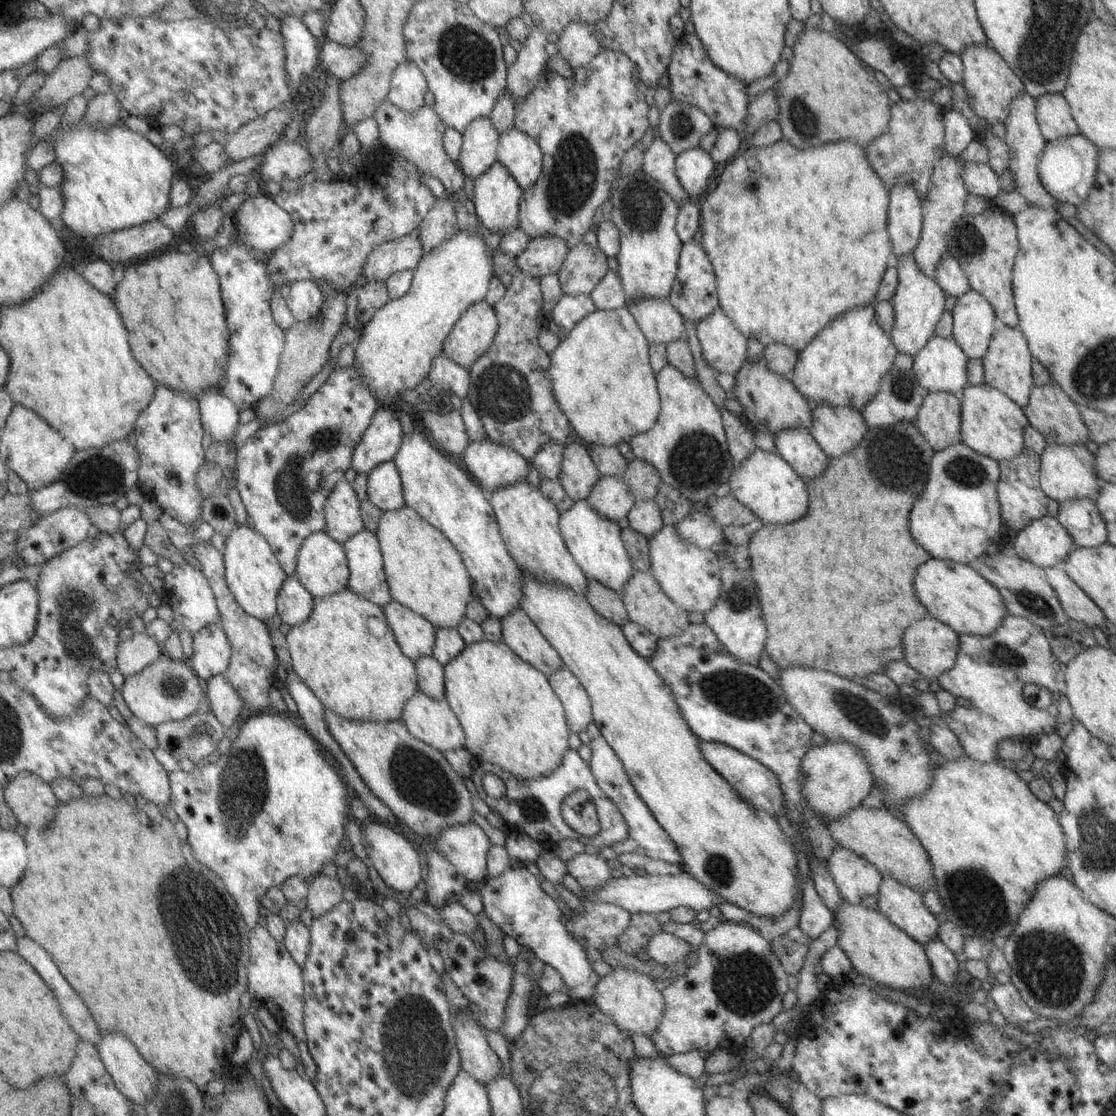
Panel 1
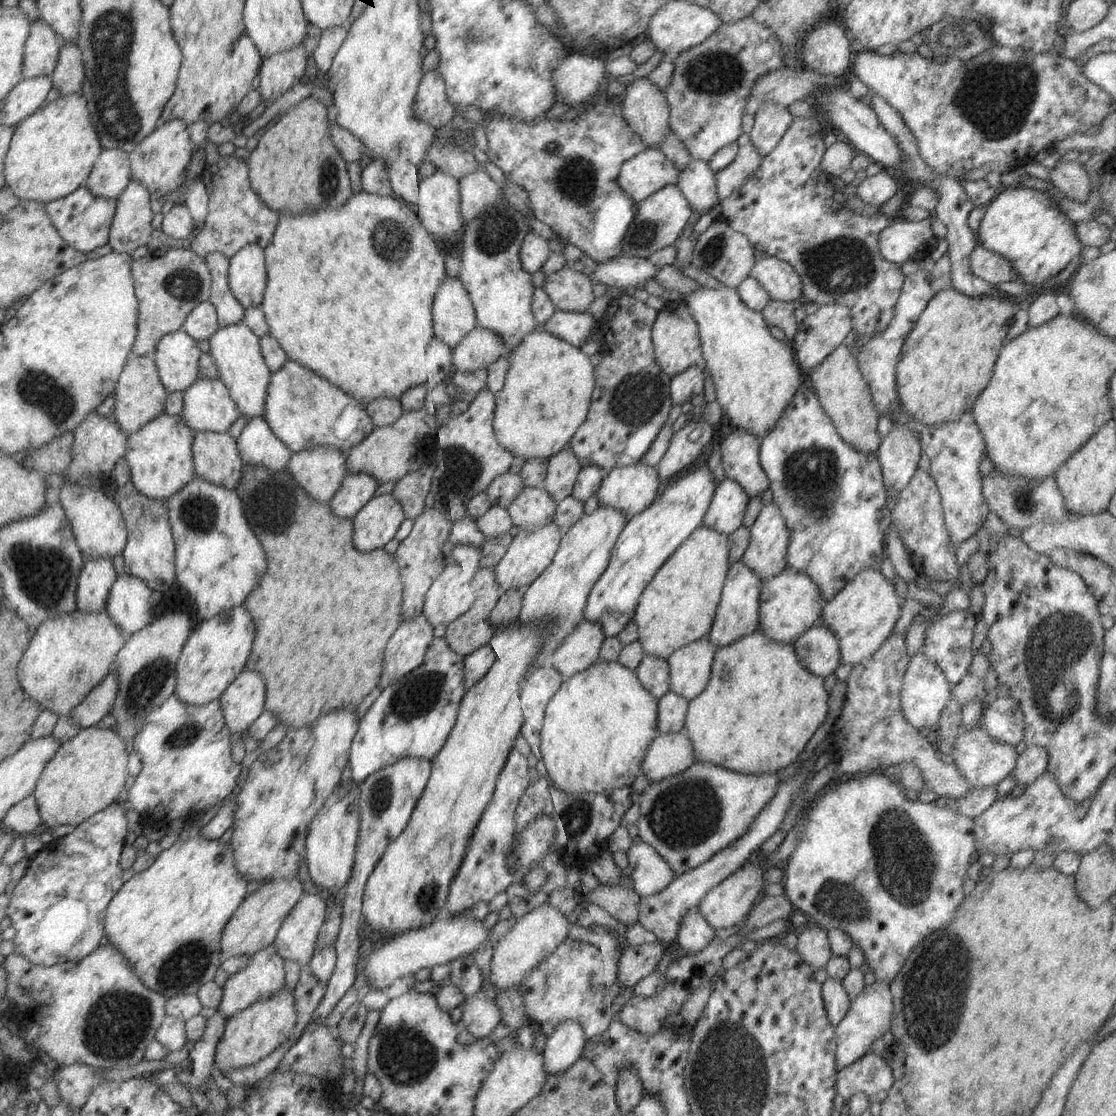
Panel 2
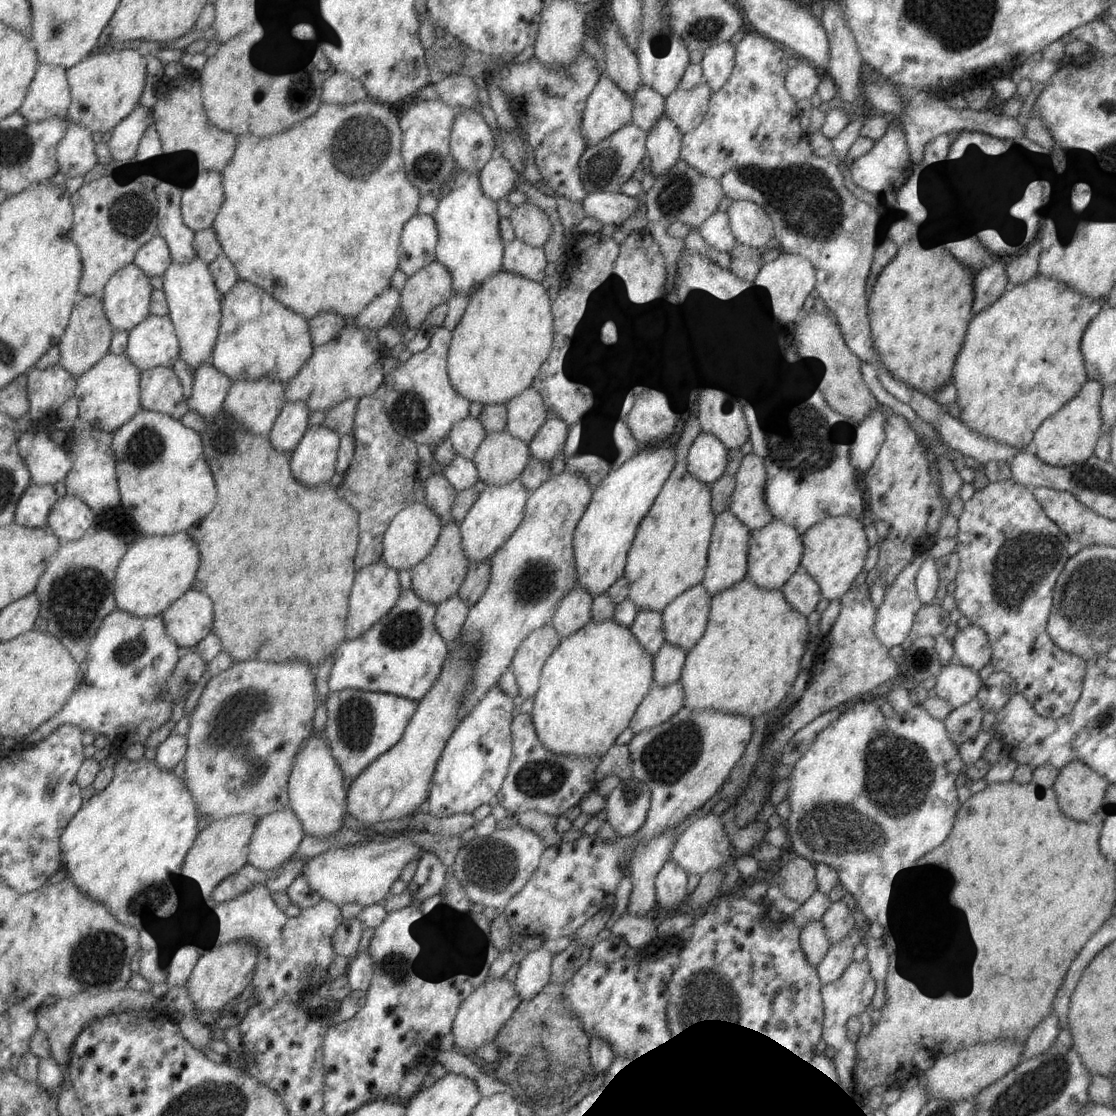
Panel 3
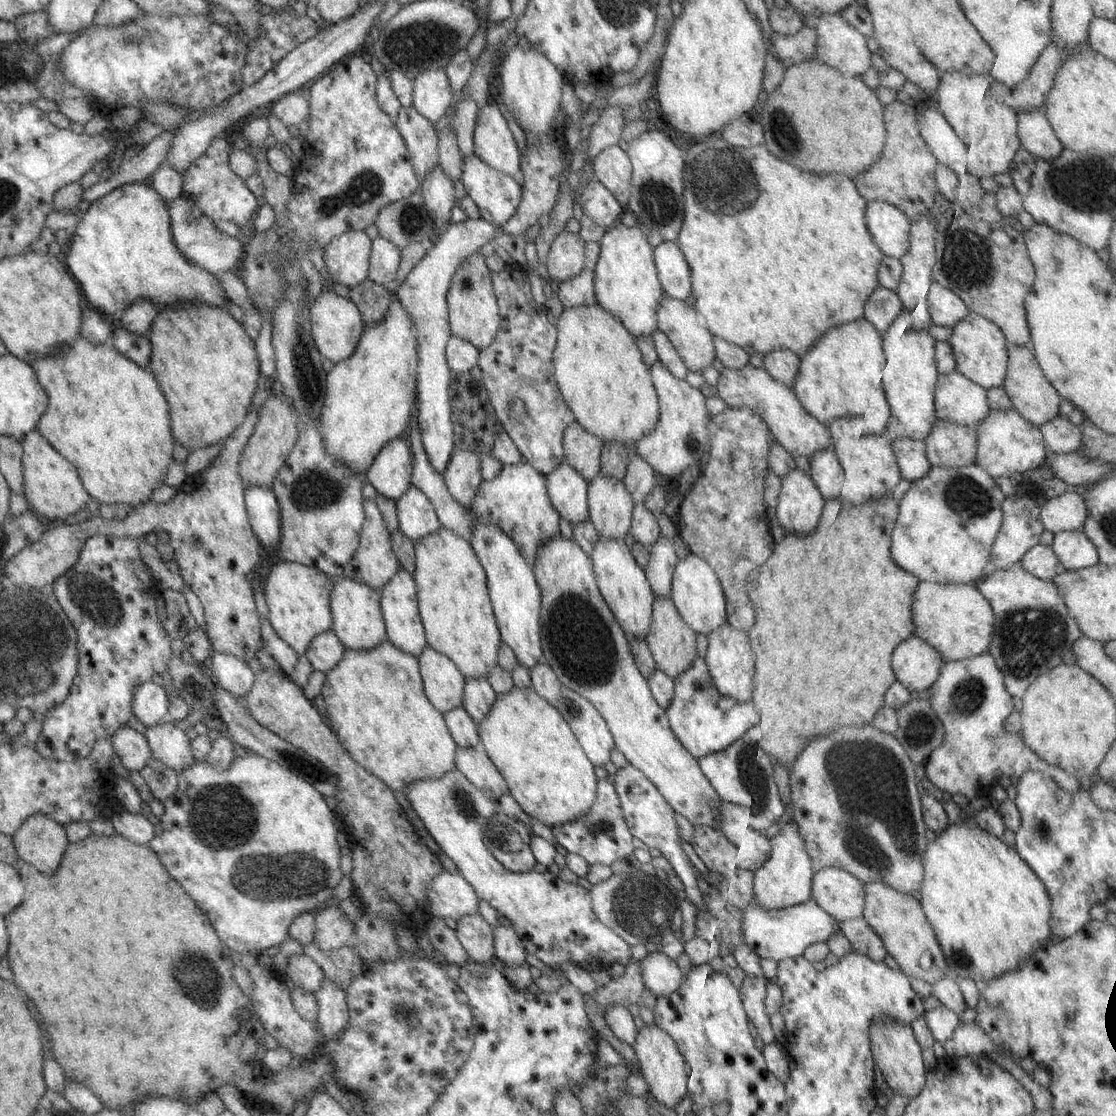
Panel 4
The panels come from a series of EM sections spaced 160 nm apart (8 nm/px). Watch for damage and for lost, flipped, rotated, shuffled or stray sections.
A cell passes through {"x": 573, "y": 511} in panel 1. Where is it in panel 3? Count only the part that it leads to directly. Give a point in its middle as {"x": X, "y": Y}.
{"x": 495, "y": 517}

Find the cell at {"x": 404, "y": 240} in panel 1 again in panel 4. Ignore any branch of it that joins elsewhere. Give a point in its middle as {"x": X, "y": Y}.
{"x": 348, "y": 257}

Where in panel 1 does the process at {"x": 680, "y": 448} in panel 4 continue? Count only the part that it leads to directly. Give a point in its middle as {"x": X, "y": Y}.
{"x": 689, "y": 447}

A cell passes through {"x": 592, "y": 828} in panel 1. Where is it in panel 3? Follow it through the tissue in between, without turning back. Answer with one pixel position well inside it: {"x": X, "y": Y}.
{"x": 471, "y": 769}

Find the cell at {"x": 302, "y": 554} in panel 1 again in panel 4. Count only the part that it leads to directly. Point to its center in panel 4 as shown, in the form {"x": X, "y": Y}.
{"x": 358, "y": 622}

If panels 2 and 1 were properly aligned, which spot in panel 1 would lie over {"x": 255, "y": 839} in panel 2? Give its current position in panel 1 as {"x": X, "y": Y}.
{"x": 918, "y": 786}

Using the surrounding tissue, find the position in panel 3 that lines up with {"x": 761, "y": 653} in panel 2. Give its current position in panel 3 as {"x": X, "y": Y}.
{"x": 753, "y": 585}

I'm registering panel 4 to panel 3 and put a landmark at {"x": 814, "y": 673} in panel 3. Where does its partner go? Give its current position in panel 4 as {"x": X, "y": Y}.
{"x": 317, "y": 717}

